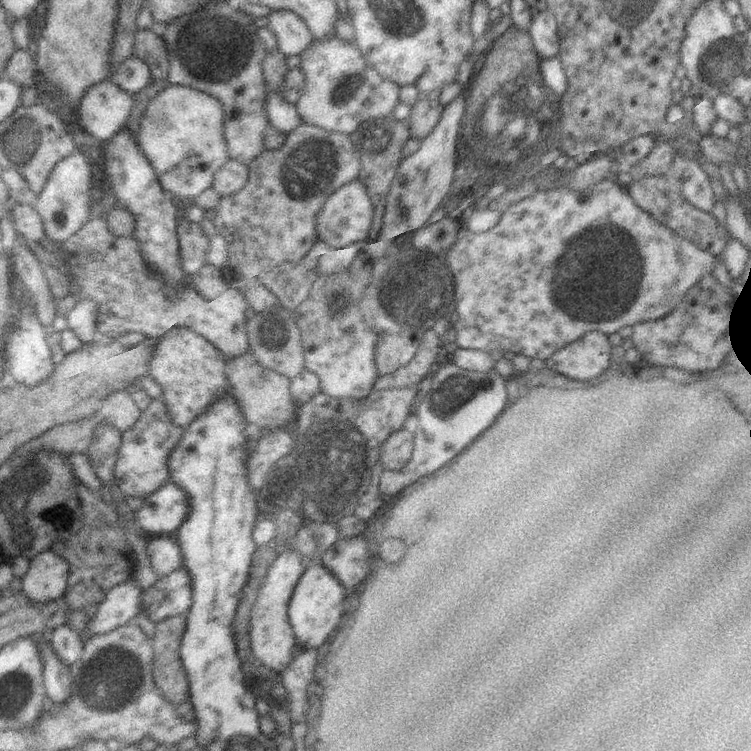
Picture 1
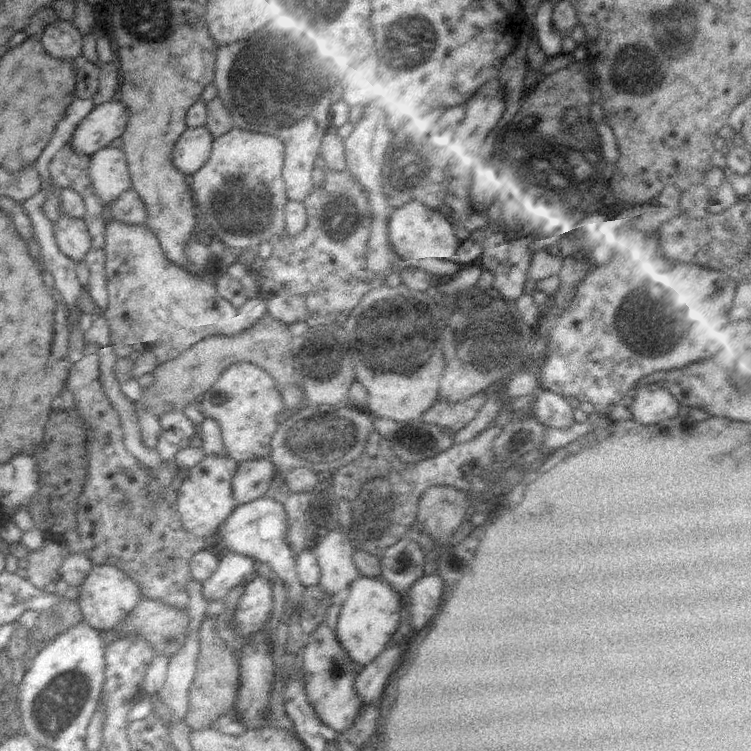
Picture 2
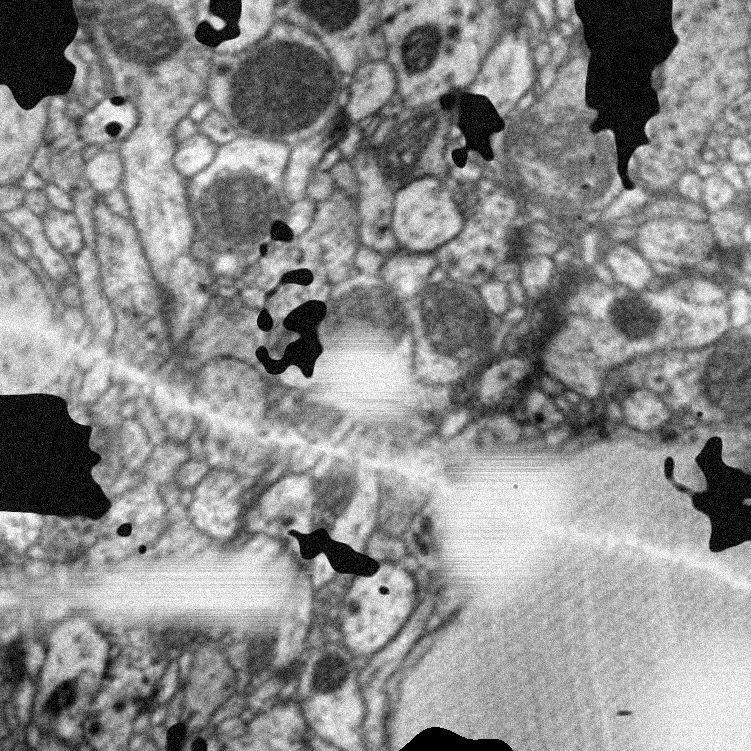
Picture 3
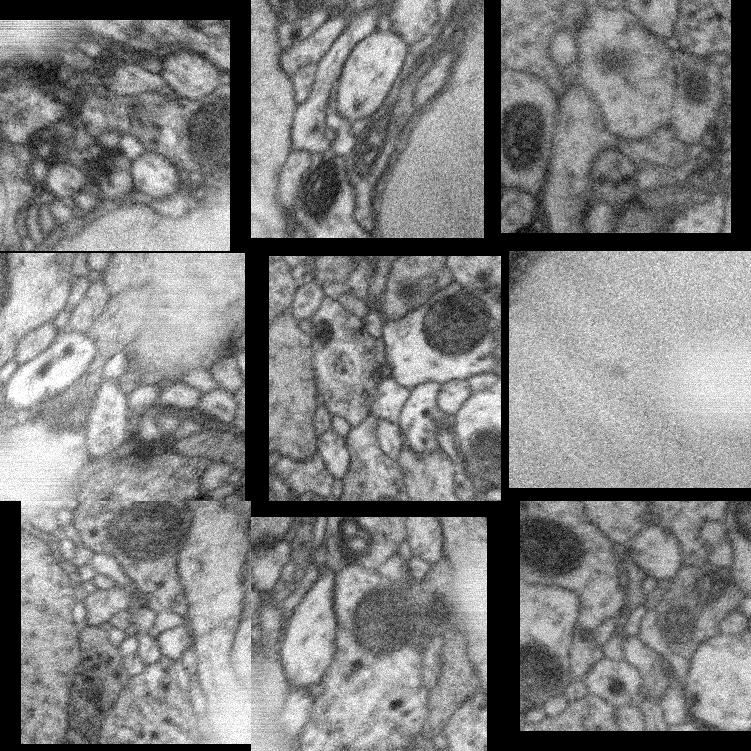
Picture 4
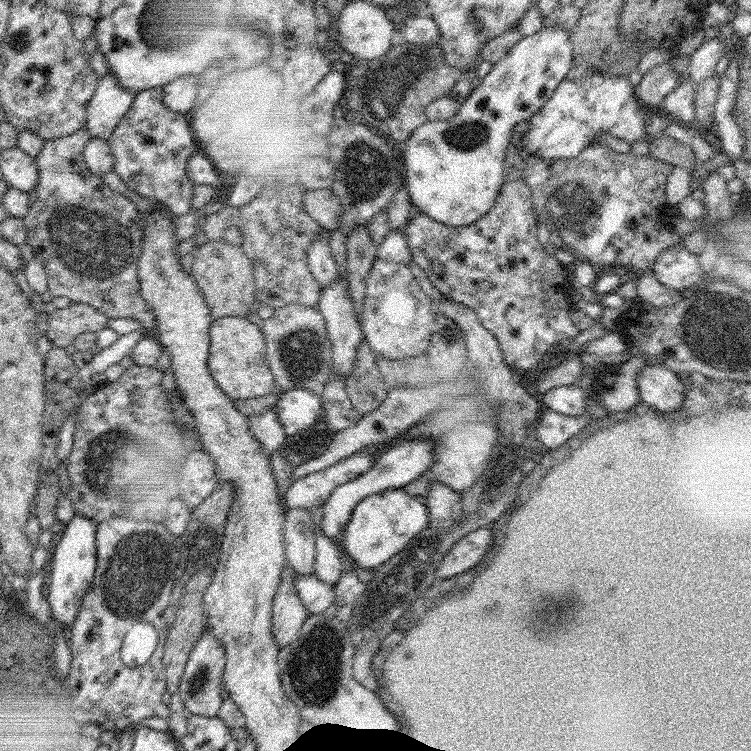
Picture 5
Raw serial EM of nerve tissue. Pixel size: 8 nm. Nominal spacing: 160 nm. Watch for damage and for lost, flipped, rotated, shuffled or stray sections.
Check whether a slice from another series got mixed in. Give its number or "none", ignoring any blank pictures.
none

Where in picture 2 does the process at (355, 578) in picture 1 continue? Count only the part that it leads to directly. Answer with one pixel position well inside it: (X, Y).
(425, 598)

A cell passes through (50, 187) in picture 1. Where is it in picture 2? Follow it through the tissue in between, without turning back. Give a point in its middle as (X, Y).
(129, 209)

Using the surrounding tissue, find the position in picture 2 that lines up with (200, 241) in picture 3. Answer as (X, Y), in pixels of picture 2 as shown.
(204, 237)

